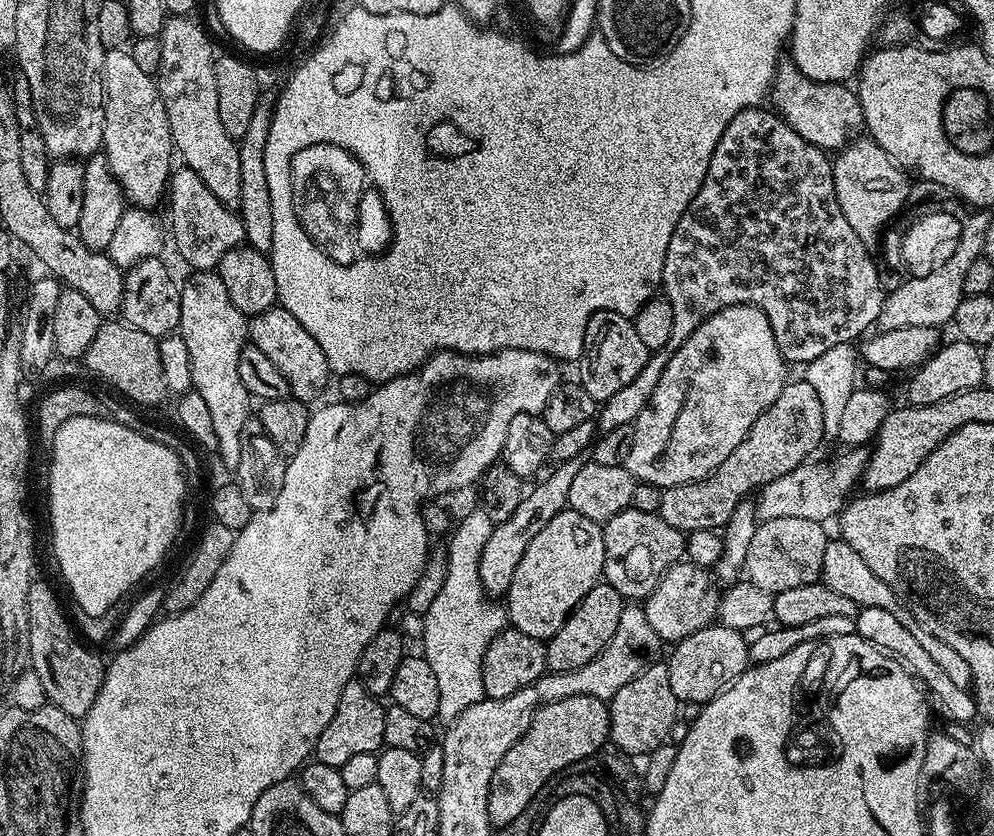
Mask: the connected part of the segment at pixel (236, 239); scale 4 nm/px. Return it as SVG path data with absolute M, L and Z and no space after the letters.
M180 166L171 173L166 193L168 216L172 219L170 240L176 243L176 252L197 272L210 272L219 269L222 258L230 250L245 243L244 227L239 215L225 206L214 193L194 174L194 170Z

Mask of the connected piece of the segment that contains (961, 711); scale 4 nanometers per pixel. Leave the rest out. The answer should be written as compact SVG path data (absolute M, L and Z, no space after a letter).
M870 606L869 608L861 608L857 611L854 617L855 624L855 635L860 636L866 642L870 642L875 648L881 648L889 656L903 661L908 671L922 681L923 687L930 692L932 690L933 693L931 692L931 695L933 697L936 695L940 699L940 704L944 707L946 715L953 716L956 720L977 719L978 709L973 693L969 689L958 686L953 682L935 664L934 658L930 658L928 651L914 639L914 634L910 634L910 630L906 630L906 626L902 626L902 622L898 622L898 618L893 618L887 610L878 610L878 606Z

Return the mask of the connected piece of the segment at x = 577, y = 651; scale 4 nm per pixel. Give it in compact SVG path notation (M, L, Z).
M601 582L582 598L582 602L566 618L562 630L554 634L552 639L547 641L548 649L548 672L569 672L578 670L578 666L586 666L590 658L597 656L614 638L614 630L618 630L618 618L622 618L622 610L626 607L626 601L623 596L614 590L607 582Z

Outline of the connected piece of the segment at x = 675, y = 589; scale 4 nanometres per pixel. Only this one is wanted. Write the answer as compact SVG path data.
M687 558L678 561L666 570L664 577L654 586L654 590L645 596L642 607L646 622L650 622L654 634L662 642L675 642L702 630L717 619L720 610L720 593L713 573L707 568L692 564Z

